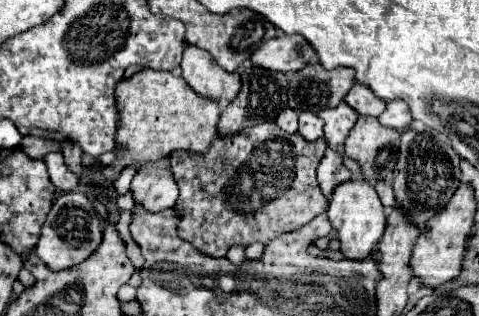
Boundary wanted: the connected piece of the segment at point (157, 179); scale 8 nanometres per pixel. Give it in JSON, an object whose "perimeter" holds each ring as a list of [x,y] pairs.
{"perimeter":[[[157,162],[153,166],[157,166],[157,170],[149,170],[149,166],[145,166],[145,170],[133,178],[131,192],[133,202],[143,206],[147,212],[161,212],[175,206],[179,192],[171,178],[169,162]]]}

